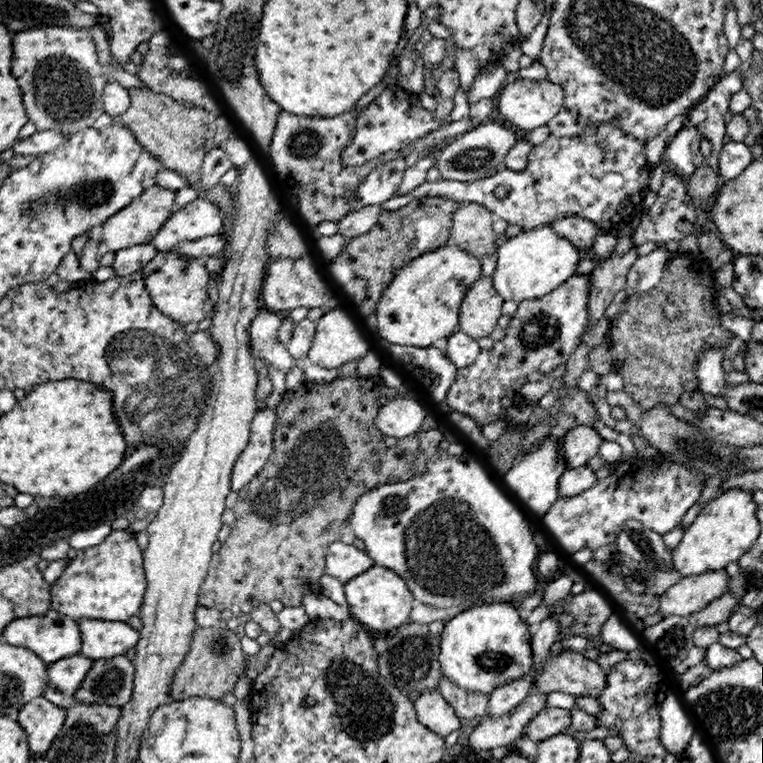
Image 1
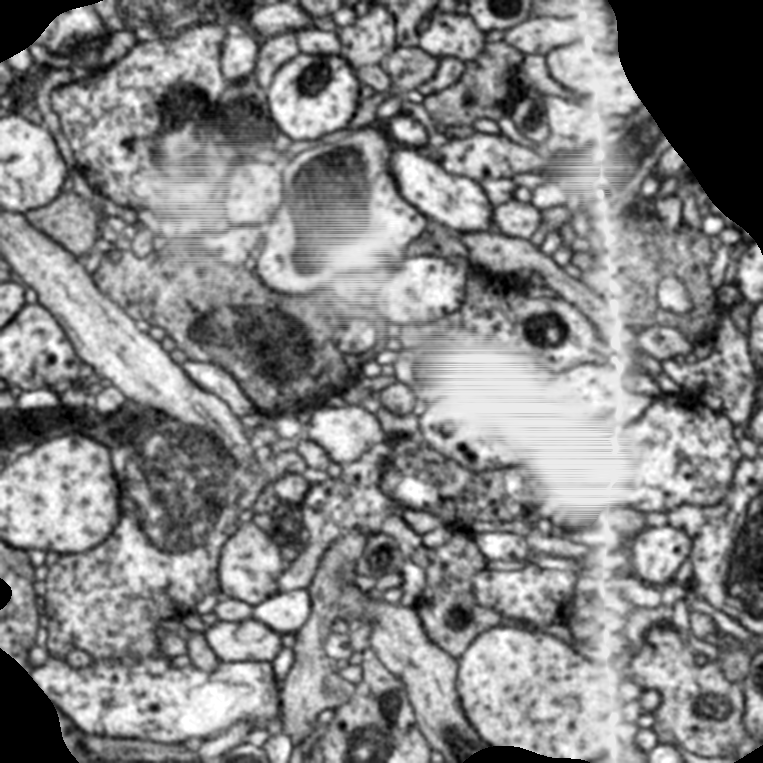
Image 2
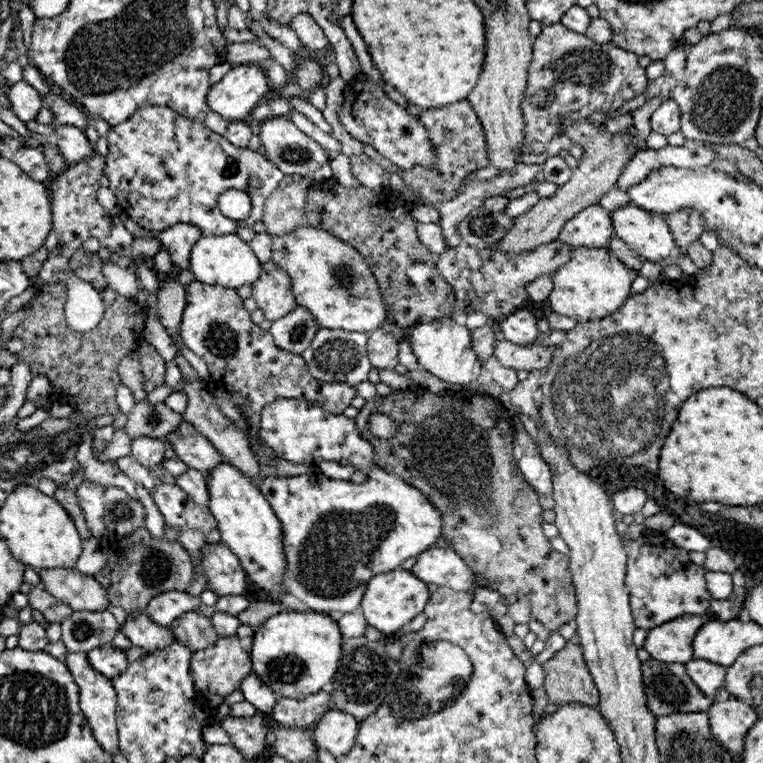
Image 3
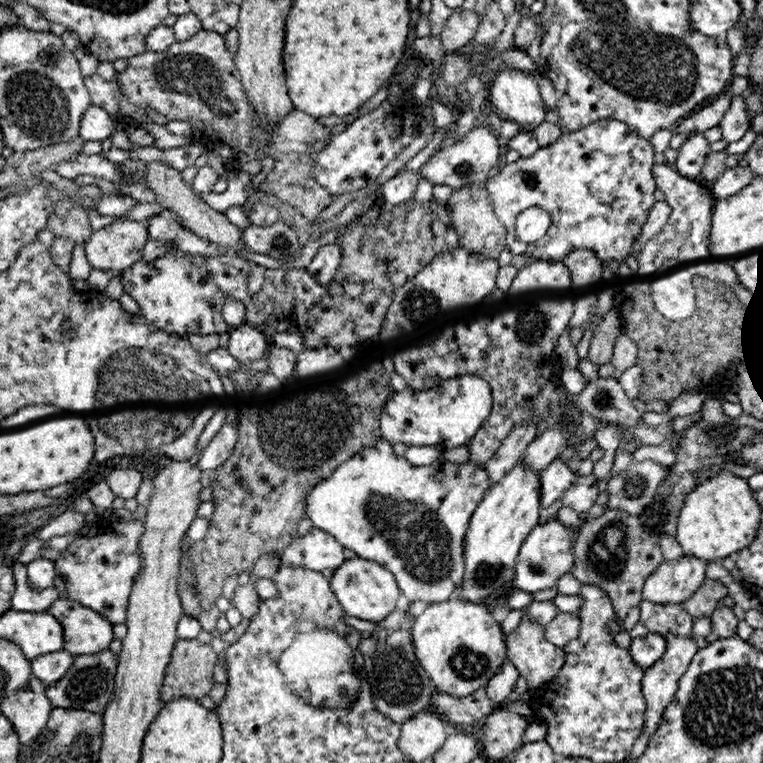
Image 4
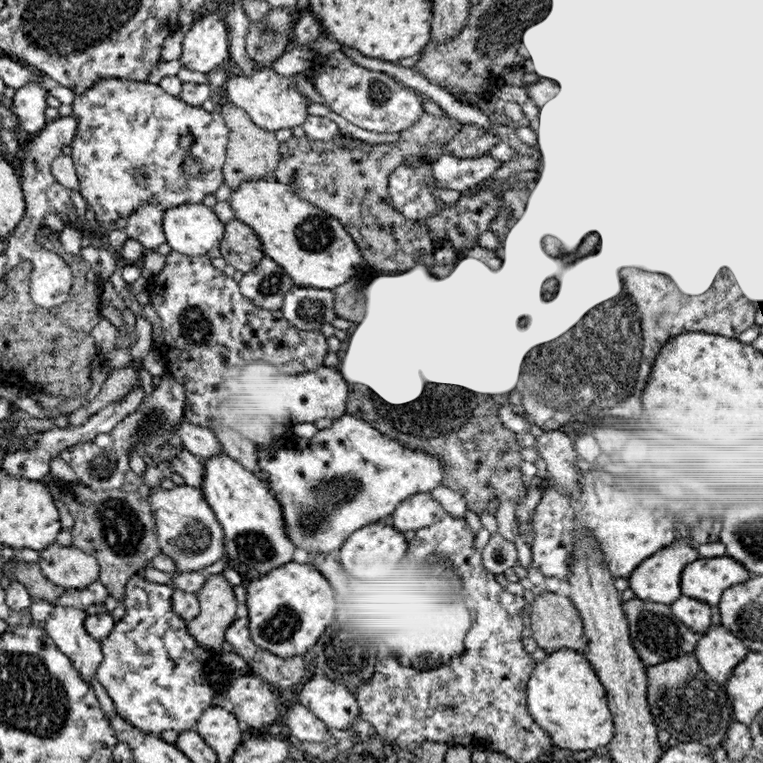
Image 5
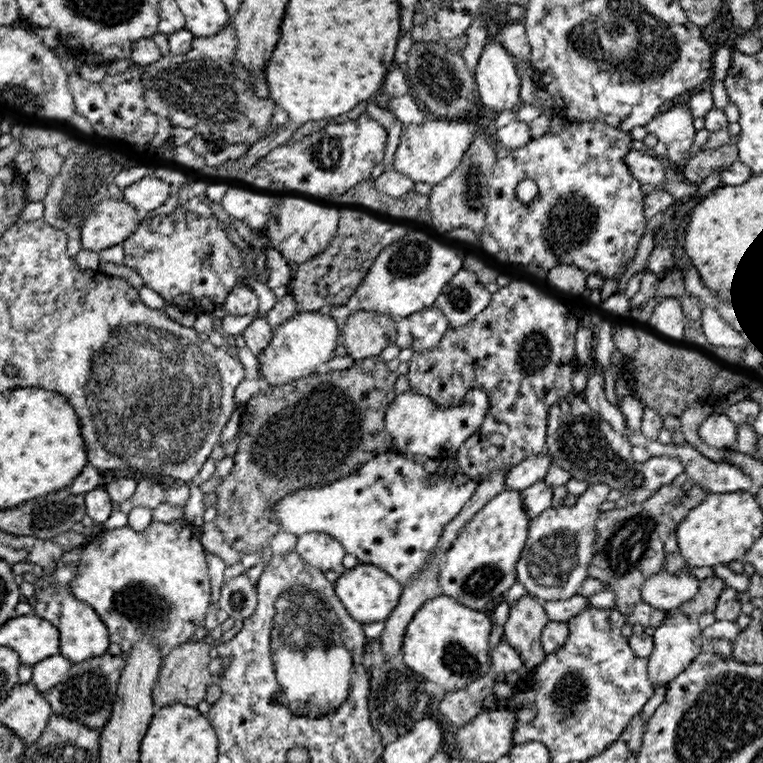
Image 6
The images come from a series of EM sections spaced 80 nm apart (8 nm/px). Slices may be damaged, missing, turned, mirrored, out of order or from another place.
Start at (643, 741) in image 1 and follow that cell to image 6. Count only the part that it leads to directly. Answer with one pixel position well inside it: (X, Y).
(578, 702)

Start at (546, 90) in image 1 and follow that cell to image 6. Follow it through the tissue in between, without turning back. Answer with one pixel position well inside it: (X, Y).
(497, 80)

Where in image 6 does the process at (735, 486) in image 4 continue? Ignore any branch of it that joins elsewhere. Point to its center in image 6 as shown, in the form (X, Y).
(720, 531)

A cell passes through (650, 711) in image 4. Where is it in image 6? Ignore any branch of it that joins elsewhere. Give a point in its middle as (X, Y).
(678, 641)

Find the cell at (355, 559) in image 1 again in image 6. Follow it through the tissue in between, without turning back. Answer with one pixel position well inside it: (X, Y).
(321, 551)

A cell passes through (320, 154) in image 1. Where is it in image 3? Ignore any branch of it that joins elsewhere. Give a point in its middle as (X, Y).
(459, 146)

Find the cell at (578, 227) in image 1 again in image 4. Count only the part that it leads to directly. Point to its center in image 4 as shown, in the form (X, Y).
(587, 271)

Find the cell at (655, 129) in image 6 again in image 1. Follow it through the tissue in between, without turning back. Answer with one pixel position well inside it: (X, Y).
(682, 154)

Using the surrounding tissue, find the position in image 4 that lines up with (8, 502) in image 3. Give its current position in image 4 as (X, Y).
(750, 486)

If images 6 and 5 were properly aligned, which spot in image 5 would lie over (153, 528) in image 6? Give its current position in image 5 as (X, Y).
(585, 477)

